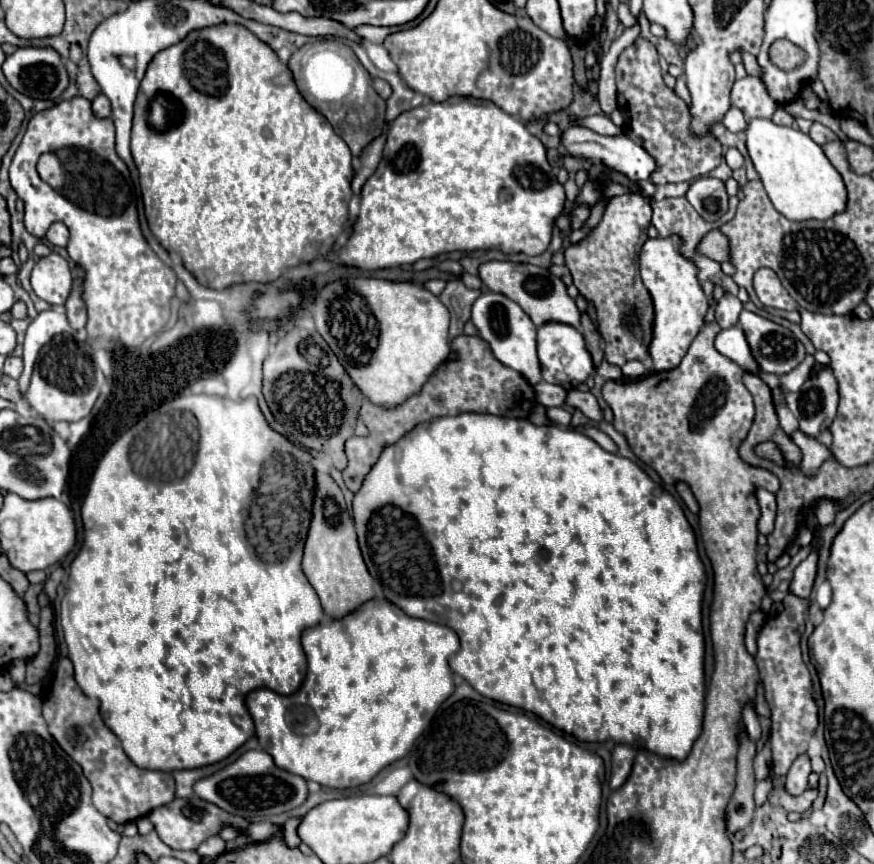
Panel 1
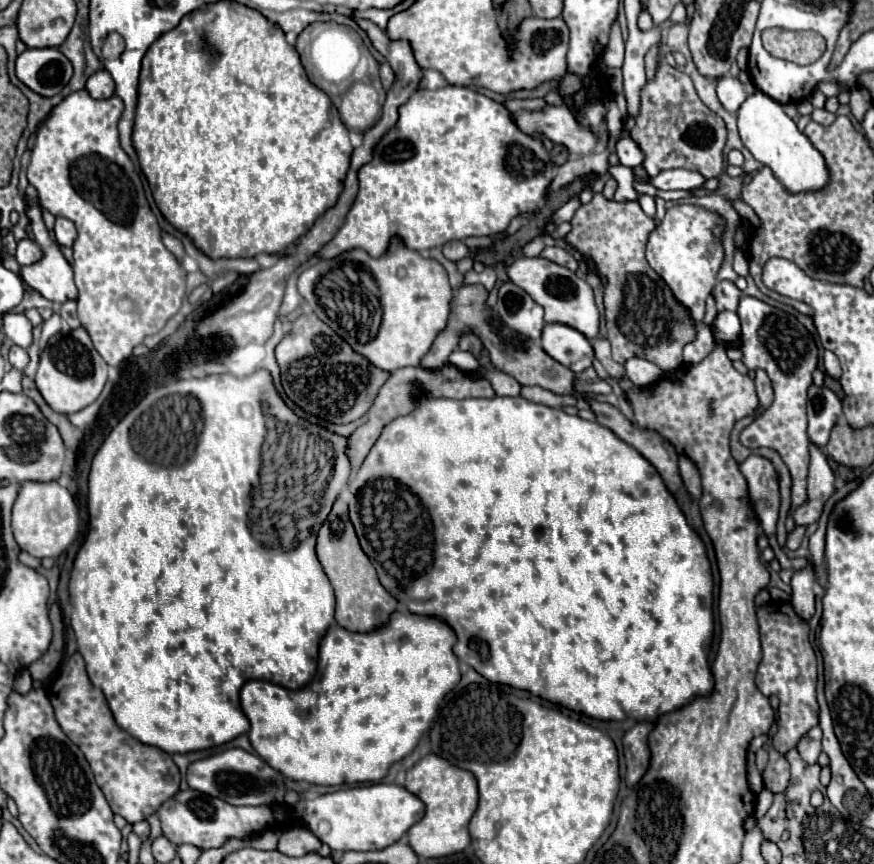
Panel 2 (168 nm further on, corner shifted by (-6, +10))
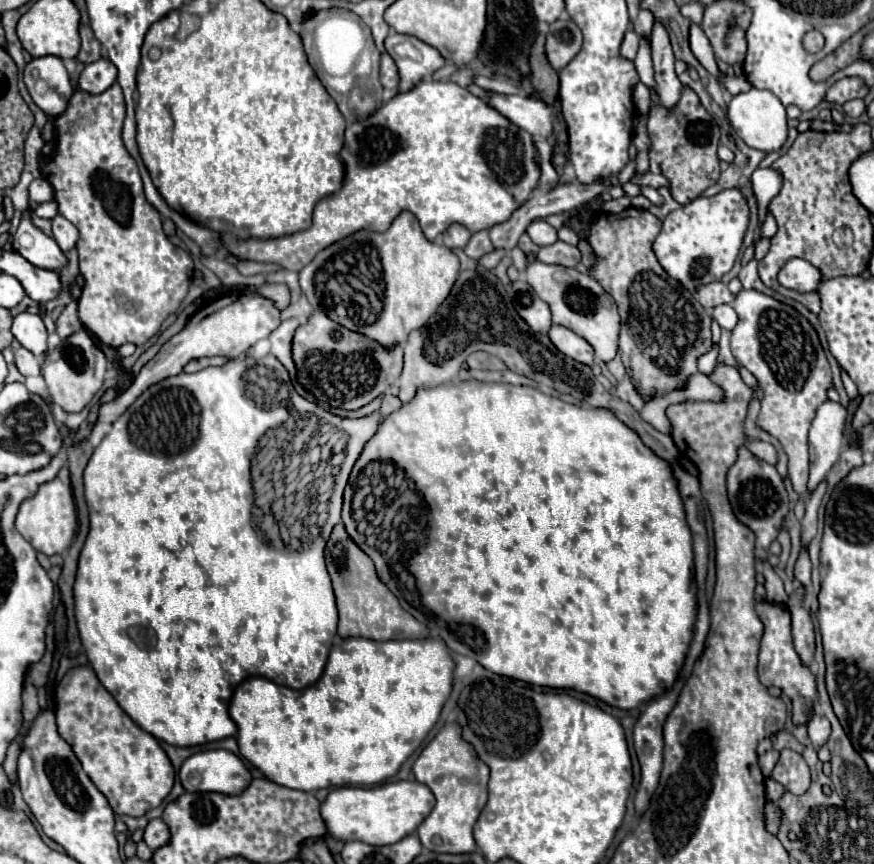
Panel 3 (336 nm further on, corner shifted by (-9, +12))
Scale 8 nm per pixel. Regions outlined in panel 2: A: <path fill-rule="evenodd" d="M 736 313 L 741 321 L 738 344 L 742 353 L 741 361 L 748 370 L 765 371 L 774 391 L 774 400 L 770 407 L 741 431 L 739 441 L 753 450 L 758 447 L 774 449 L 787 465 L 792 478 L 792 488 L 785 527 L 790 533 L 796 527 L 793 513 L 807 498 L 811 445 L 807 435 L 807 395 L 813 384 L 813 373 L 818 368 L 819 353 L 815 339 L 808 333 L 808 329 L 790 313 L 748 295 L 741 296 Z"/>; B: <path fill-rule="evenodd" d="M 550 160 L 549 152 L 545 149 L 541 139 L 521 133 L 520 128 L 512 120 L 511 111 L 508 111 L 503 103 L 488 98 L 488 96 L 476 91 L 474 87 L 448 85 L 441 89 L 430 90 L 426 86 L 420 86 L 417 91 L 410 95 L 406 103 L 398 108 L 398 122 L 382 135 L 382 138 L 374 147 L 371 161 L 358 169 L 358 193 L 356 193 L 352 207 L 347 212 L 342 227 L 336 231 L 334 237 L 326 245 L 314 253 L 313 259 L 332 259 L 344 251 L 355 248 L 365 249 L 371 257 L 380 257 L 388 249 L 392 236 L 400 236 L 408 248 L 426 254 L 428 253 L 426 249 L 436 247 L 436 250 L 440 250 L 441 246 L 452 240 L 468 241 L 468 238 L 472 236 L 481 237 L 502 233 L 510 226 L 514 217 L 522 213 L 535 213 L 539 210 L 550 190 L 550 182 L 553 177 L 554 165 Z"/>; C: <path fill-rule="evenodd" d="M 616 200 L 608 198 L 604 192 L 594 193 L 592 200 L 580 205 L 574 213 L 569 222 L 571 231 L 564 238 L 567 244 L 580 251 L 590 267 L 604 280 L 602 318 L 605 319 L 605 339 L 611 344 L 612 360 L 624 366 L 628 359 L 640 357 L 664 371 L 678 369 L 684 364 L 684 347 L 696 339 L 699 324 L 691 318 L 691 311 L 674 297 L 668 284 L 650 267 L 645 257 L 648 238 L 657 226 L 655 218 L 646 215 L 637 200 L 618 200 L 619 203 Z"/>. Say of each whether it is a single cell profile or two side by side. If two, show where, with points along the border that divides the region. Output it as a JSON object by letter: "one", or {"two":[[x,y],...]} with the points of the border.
{"A":"one","B":"one","C":"one"}

